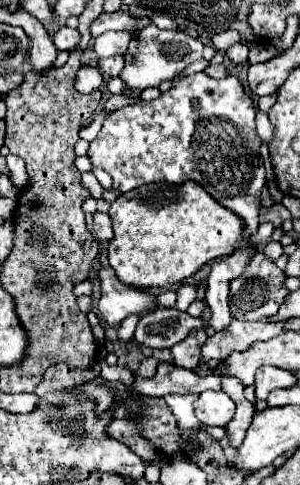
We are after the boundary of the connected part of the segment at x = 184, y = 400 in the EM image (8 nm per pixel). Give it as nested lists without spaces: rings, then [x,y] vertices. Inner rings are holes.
[[[166,394],[164,400],[172,408],[174,416],[178,418],[178,426],[184,426],[184,428],[200,426],[198,418],[194,418],[194,408],[192,408],[192,404],[196,400],[194,394]]]

